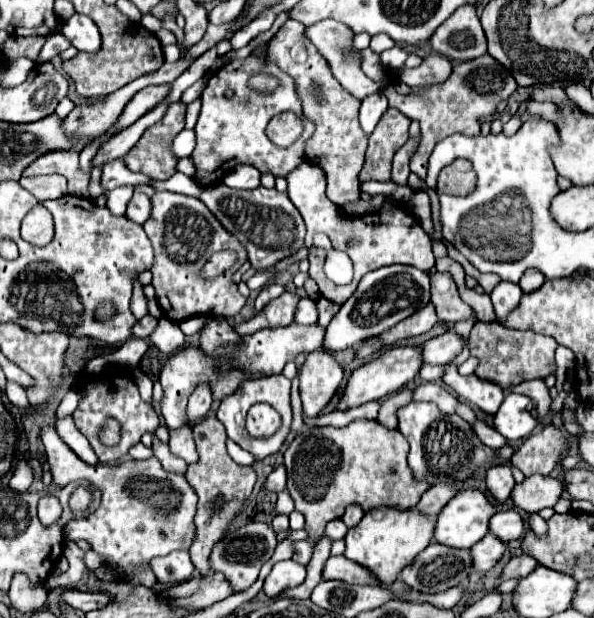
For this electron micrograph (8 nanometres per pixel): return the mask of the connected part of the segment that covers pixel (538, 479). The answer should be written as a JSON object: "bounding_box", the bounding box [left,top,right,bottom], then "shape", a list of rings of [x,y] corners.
{"bounding_box":[512,476,564,512],"shape":[[[532,476],[526,478],[522,484],[516,484],[512,490],[514,504],[528,512],[540,512],[542,508],[554,508],[556,502],[562,498],[564,484],[552,476]]]}

